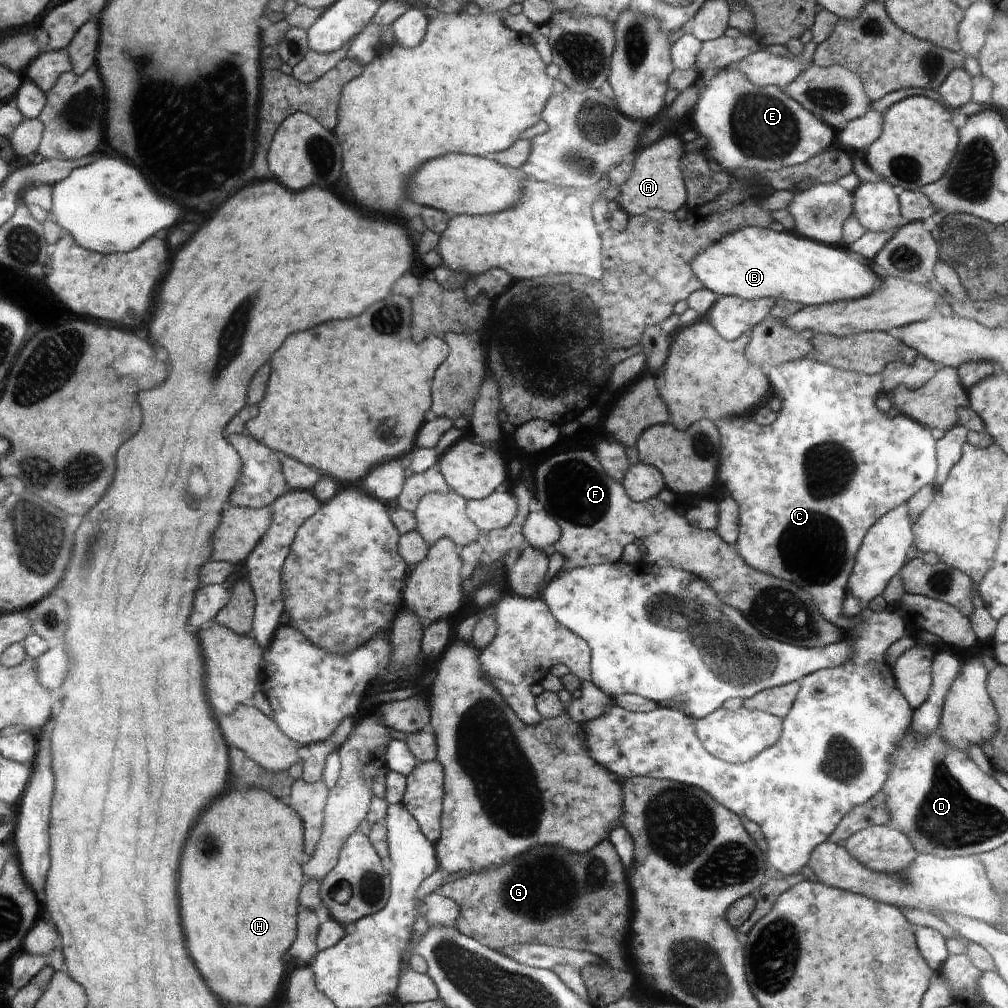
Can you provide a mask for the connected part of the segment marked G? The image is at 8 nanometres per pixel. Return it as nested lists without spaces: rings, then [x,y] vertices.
[[[602,840],[602,844],[592,850],[586,854],[570,854],[564,848],[536,846],[530,852],[508,860],[504,866],[473,871],[467,876],[447,882],[438,891],[461,905],[456,929],[488,948],[497,950],[506,944],[528,943],[588,950],[606,960],[616,970],[628,970],[626,944],[630,938],[630,886],[621,858],[617,850],[614,852],[609,840]]]

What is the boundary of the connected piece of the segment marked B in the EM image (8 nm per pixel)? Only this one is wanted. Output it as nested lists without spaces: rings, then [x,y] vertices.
[[[752,226],[724,236],[724,240],[714,246],[710,244],[692,260],[692,269],[705,288],[718,298],[782,298],[802,307],[862,298],[881,287],[880,278],[868,272],[870,268],[866,264],[860,264],[860,260],[840,248],[824,246],[788,232]]]

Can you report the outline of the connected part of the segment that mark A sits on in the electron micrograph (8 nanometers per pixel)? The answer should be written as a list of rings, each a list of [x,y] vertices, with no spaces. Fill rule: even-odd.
[[[664,134],[664,138],[652,142],[645,148],[641,148],[633,158],[632,170],[626,182],[618,189],[617,199],[620,208],[628,215],[642,215],[650,208],[664,209],[666,212],[676,212],[680,206],[686,204],[686,187],[682,180],[682,172],[678,168],[682,154],[682,140],[676,136]]]

